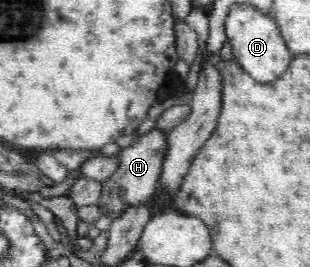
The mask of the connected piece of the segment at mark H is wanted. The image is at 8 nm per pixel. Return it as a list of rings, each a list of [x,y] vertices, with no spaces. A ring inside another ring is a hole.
[[[150,130],[139,136],[134,143],[118,153],[118,167],[104,182],[101,189],[98,206],[102,208],[102,215],[112,217],[114,221],[129,207],[145,204],[156,191],[156,185],[162,173],[162,161],[166,152],[166,131]]]

